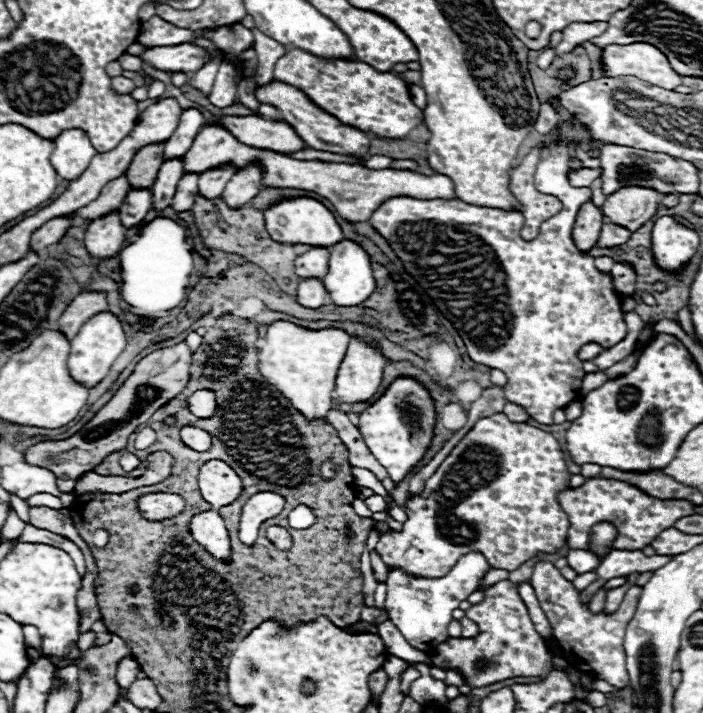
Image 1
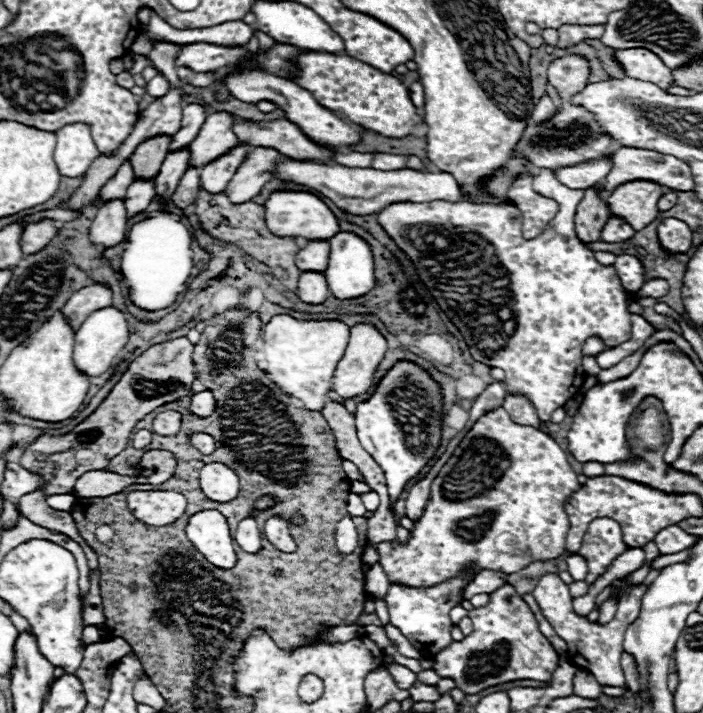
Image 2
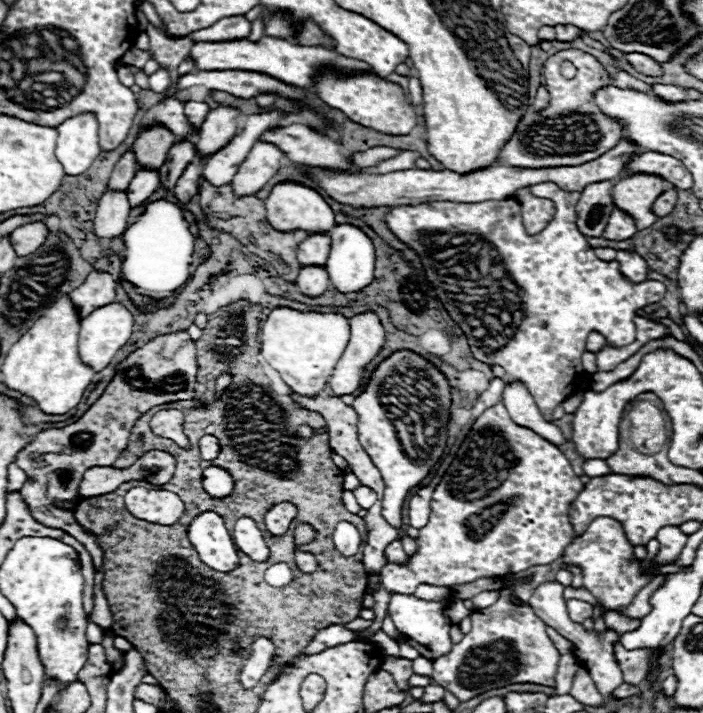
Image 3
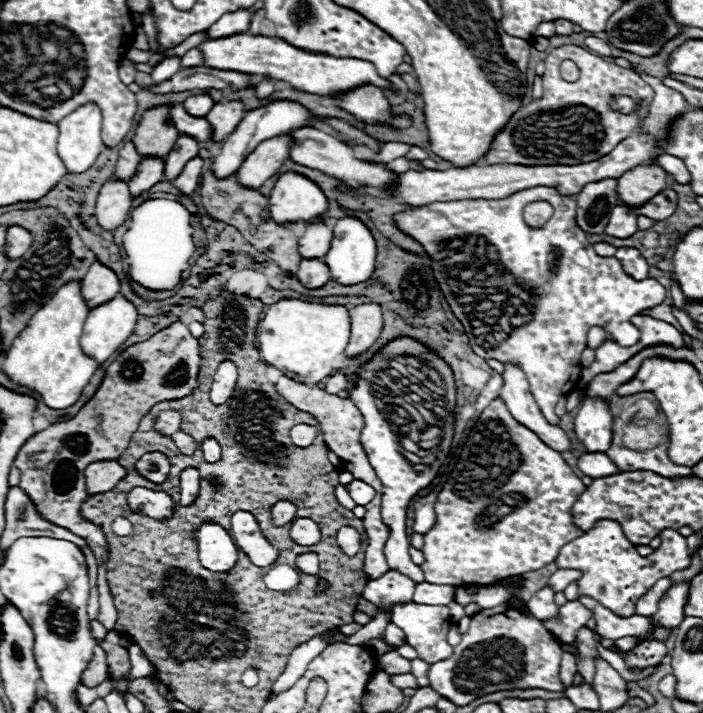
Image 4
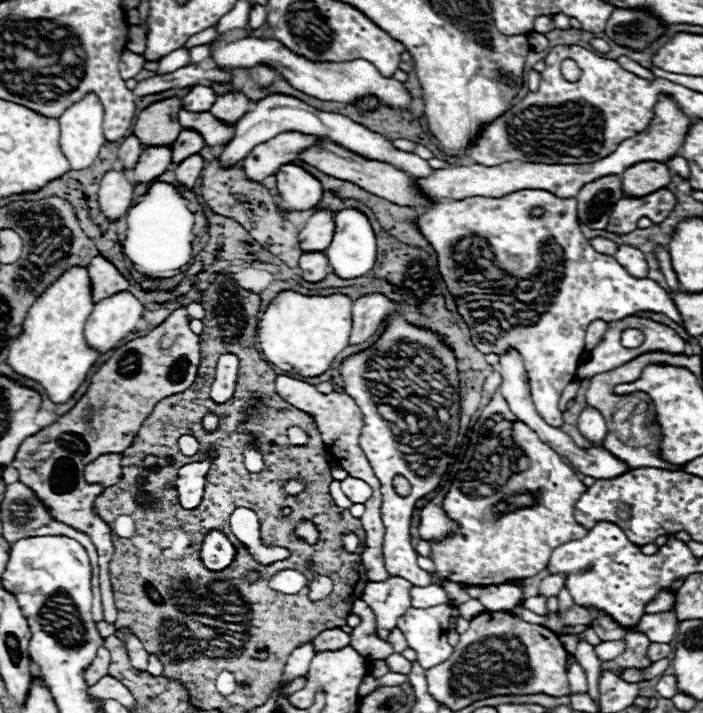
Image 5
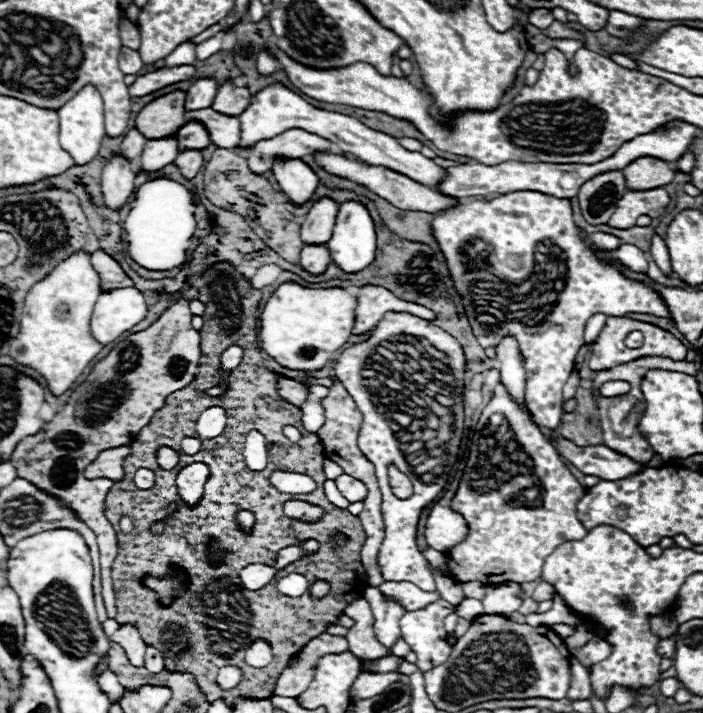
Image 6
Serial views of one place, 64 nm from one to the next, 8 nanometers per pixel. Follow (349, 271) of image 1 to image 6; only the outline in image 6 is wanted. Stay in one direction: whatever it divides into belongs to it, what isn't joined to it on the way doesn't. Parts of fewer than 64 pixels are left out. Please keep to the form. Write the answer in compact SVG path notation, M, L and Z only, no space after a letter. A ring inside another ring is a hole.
M346 200L346 202L340 204L338 216L336 216L334 234L328 240L328 250L332 254L332 260L344 272L360 272L360 270L368 268L374 262L374 254L376 254L376 230L374 230L372 216L370 216L370 212L366 210L364 204L360 204L356 200Z

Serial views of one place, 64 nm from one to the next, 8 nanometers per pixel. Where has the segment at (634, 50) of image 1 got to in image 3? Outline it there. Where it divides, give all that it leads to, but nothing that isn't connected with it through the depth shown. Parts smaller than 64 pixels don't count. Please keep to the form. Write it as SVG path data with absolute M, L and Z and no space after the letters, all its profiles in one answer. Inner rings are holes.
M632 52L632 54L626 54L626 60L628 60L638 72L642 72L642 74L648 74L648 76L660 76L660 74L662 74L660 66L658 66L650 56Z

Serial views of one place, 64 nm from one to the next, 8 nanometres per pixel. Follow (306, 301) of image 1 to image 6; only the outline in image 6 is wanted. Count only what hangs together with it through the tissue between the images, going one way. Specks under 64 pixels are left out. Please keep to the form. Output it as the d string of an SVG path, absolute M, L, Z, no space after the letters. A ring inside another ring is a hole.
M304 246L300 254L300 266L312 274L322 274L330 264L328 246Z

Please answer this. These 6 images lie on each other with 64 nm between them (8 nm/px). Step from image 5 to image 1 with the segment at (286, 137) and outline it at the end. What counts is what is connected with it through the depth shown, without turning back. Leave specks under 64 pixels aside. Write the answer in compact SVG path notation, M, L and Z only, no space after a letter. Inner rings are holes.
M250 162L248 166L240 168L228 182L228 186L224 188L224 202L230 208L240 208L244 204L248 204L262 188L262 166Z

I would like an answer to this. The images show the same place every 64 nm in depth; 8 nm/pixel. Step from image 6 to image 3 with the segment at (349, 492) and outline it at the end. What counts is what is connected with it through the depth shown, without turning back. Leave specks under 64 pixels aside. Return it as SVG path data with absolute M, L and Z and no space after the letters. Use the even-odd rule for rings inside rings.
M360 484L358 488L354 488L354 490L352 490L352 494L356 494L356 500L358 500L358 502L360 502L360 506L362 506L362 508L366 508L366 510L376 502L376 492L374 492L372 488L364 486L364 484Z

